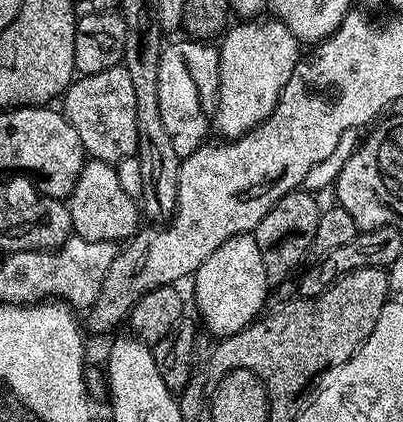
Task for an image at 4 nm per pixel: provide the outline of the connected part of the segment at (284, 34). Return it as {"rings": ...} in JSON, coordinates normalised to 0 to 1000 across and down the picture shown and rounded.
{"rings":[[[665,43],[655,57],[633,55],[643,52],[593,52],[586,66],[581,62],[566,64],[551,78],[538,104],[543,171],[538,178],[538,225],[531,230],[536,237],[533,265],[529,256],[529,294],[531,301],[533,294],[543,301],[543,313],[553,320],[546,325],[553,327],[608,322],[670,280],[707,213],[707,194],[717,194],[717,175],[727,175],[734,147],[747,140],[744,97],[732,92],[732,85],[697,50]]]}

